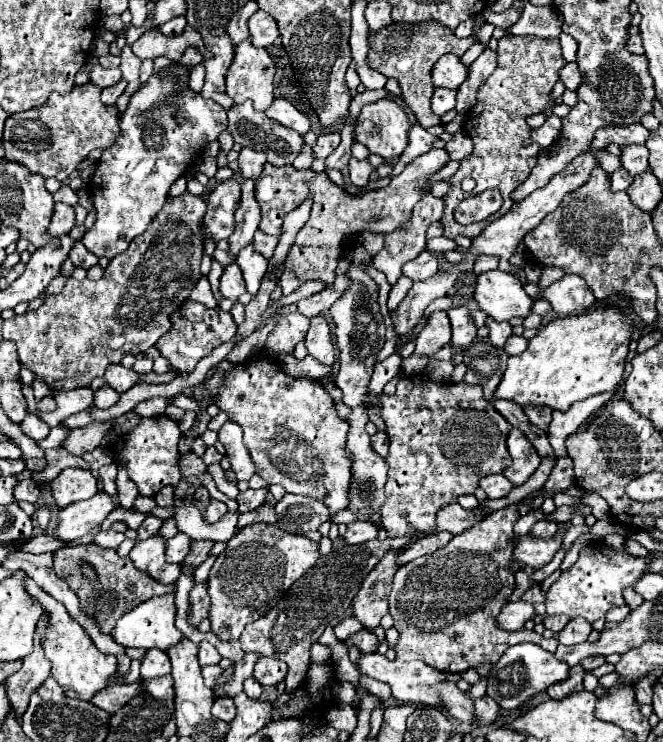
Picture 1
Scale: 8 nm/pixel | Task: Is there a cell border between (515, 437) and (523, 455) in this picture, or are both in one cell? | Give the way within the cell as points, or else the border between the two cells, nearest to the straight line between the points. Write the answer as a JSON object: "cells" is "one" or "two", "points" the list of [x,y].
{"cells":"one","points":[[517,447]]}

